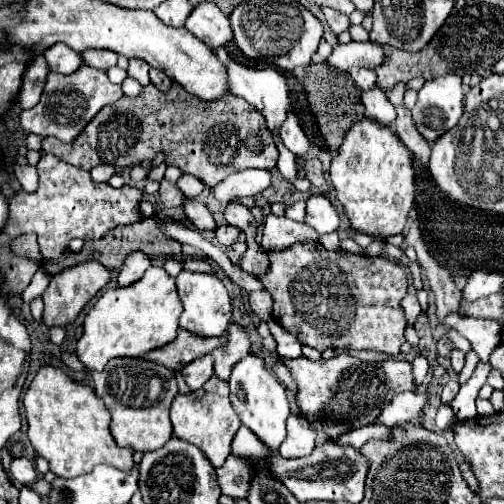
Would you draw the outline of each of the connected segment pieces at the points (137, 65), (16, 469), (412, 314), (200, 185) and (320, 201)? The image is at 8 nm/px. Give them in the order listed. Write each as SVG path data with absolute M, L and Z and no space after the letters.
M130 58L130 66L128 66L128 76L136 78L142 86L150 84L150 78L148 78L148 70L150 66L144 62L144 60L136 60L136 58Z
M16 458L16 460L12 460L10 476L12 476L16 482L20 482L22 486L28 486L28 484L36 482L36 478L38 478L36 468L34 468L34 462L28 460L28 458Z
M406 296L402 304L404 304L404 310L406 310L406 320L408 320L408 324L414 324L416 318L420 316L420 312L422 312L418 298L416 298L416 296Z
M184 174L178 182L176 182L178 186L180 186L180 190L188 196L188 198L198 198L202 192L204 192L204 182L200 180L200 178L196 178L196 176L192 176L192 174Z
M310 196L306 204L306 224L312 226L318 234L336 232L340 228L340 216L326 196Z

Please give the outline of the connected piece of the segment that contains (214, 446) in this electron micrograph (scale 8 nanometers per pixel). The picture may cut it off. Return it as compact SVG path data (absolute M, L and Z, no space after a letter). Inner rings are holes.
M212 374L212 378L202 386L202 398L198 398L196 392L178 392L172 400L170 420L174 424L174 436L186 438L188 442L200 446L200 450L204 450L214 468L224 464L230 456L230 442L242 424L228 400L228 382L220 380L216 374Z

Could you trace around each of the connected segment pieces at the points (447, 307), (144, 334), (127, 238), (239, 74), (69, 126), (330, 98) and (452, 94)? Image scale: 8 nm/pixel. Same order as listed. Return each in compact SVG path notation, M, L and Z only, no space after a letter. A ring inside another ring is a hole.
M418 216L410 224L410 230L406 234L402 248L406 248L408 244L412 244L416 248L418 264L422 264L422 268L426 270L426 278L428 278L428 284L430 284L430 290L432 290L434 302L436 302L436 318L442 322L450 312L458 310L462 292L456 288L456 282L452 280L452 274L448 272L448 268L444 270L444 266L440 262L436 262L432 258L432 254L428 254L428 246L422 236Z
M150 266L138 282L124 288L110 288L96 300L96 304L84 318L84 334L78 340L76 354L80 362L92 370L102 370L108 364L108 360L116 356L132 356L132 358L144 356L148 350L160 348L176 338L180 314L182 314L182 304L176 290L176 280L164 268Z
M140 220L132 226L116 226L112 228L106 236L102 236L100 240L88 240L84 244L84 250L88 248L88 258L90 260L96 260L100 264L104 264L108 270L118 270L126 258L126 254L130 252L136 252L136 250L142 250L144 254L148 254L150 258L162 258L162 256L178 256L182 250L180 250L180 242L172 240L172 238L164 238L162 232L158 230L156 222L152 220Z
M214 48L212 50L216 54L216 58L220 58L220 62L226 66L228 70L228 86L232 90L232 94L244 98L246 102L250 102L252 106L256 106L264 116L266 116L266 122L268 122L268 128L270 132L278 130L280 128L280 122L284 122L284 114L288 112L288 104L290 104L290 98L288 98L288 86L286 86L286 80L284 76L274 70L274 68L264 68L264 70L258 70L258 68L248 68L248 66L242 66L238 62L234 62L224 48Z
M82 64L72 74L56 74L50 72L46 78L46 86L40 102L20 112L20 124L26 132L34 132L40 136L56 136L62 142L72 142L80 130L108 104L120 100L124 96L120 84L112 84L106 76L106 70L96 70L92 66Z
M310 64L306 68L306 76L304 76L302 84L308 94L308 102L310 102L314 116L316 116L318 128L326 140L326 146L330 152L336 152L342 144L342 138L350 130L350 126L354 122L358 122L360 118L364 118L360 88L356 86L356 82L352 82L350 74L340 72L340 70L332 70L328 64Z
M444 74L434 80L428 80L420 88L416 106L412 108L412 118L420 134L428 142L434 142L458 124L458 120L462 118L462 110L462 76Z

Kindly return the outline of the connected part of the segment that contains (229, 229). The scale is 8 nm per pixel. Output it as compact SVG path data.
M222 224L222 226L218 226L218 230L216 230L216 240L218 240L220 244L224 244L224 246L230 246L238 236L240 236L240 230L234 228L234 226L228 226L228 224Z

